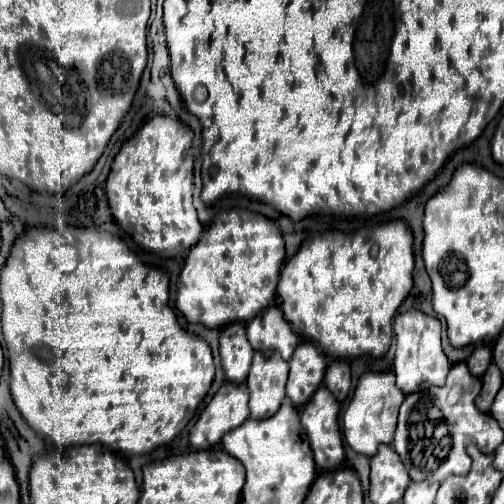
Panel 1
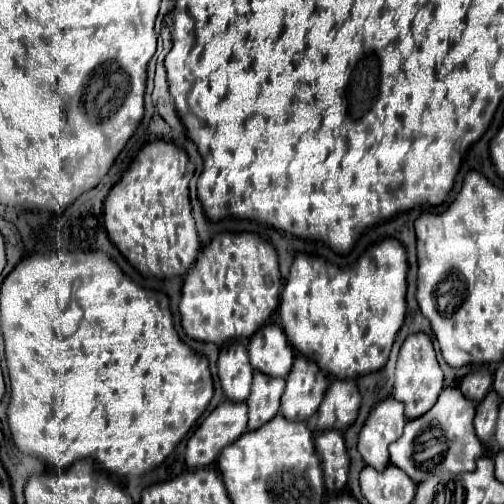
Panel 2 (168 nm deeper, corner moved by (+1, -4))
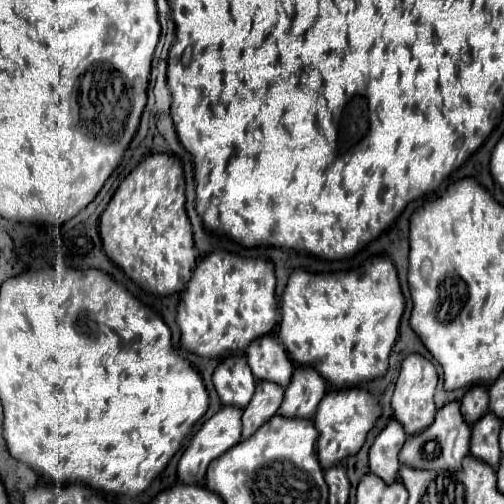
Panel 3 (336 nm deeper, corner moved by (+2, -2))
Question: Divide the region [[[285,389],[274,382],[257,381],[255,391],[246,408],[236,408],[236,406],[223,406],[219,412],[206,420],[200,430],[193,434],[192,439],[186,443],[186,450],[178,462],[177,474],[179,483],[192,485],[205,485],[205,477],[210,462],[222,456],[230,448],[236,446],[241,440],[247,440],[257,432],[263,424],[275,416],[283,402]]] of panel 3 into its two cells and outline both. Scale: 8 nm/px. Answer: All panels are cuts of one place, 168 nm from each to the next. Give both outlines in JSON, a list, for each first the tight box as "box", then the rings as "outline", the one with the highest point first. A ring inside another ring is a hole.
[{"box":[241,381,285,440],"outline":[[[257,381],[255,391],[241,416],[241,440],[247,440],[257,432],[263,424],[275,416],[283,402],[285,389],[274,382]]]},{"box":[177,406,243,485],"outline":[[[223,406],[219,412],[206,420],[200,430],[193,434],[192,439],[186,443],[186,450],[178,462],[177,474],[179,483],[192,485],[205,485],[205,477],[210,462],[222,456],[230,448],[236,446],[241,441],[242,423],[241,416],[243,409],[236,406]]]}]

